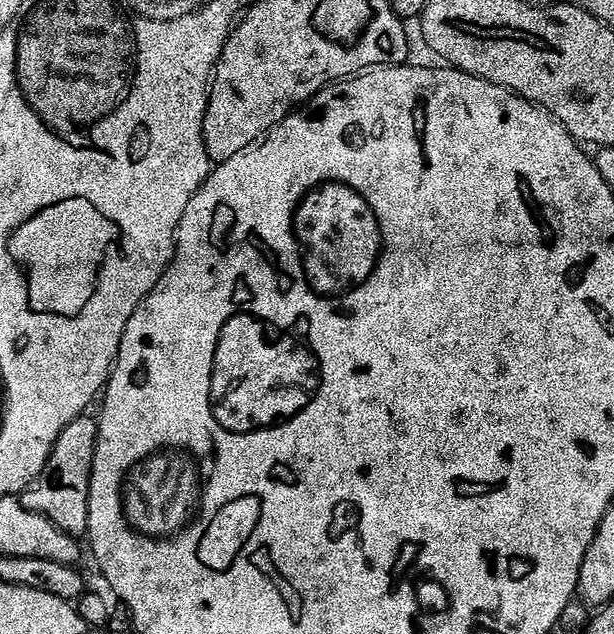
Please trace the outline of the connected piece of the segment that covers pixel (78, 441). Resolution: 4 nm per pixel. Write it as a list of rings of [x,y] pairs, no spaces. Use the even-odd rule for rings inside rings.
[[[86,414],[75,418],[75,422],[71,422],[71,426],[63,430],[63,434],[59,434],[43,470],[23,496],[27,510],[46,516],[62,531],[70,534],[84,533],[89,526],[89,491],[98,425],[98,421],[91,417],[92,415]]]

